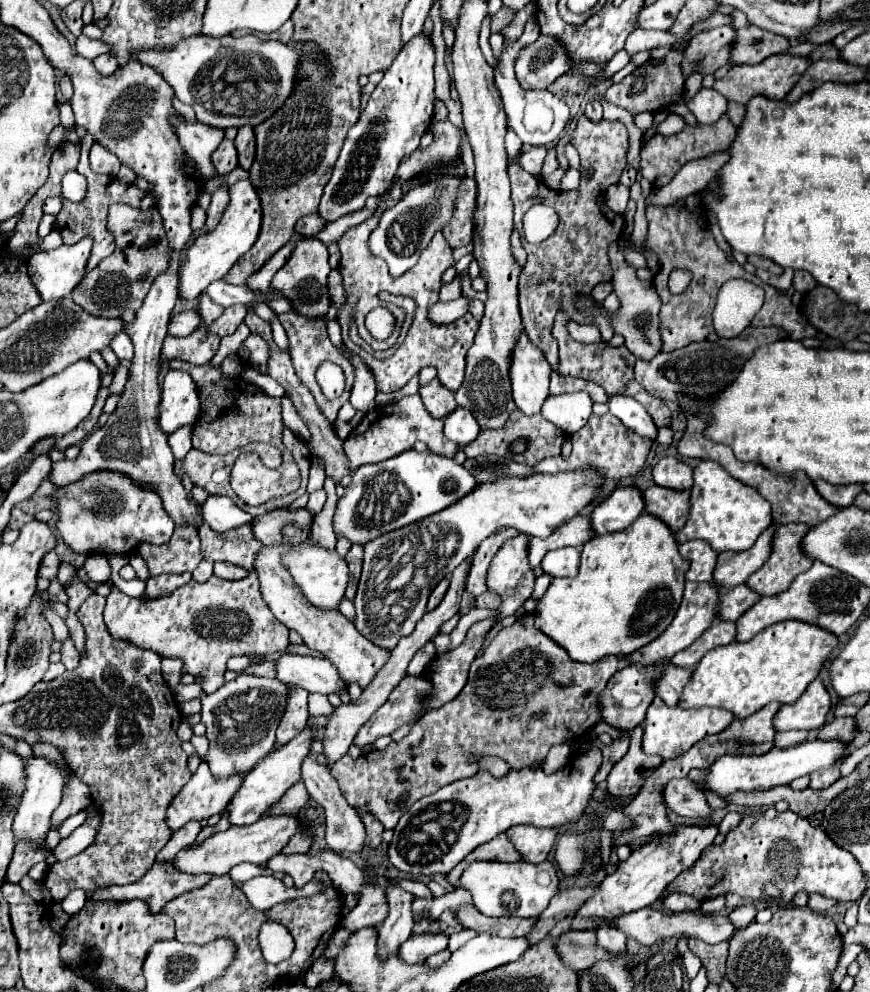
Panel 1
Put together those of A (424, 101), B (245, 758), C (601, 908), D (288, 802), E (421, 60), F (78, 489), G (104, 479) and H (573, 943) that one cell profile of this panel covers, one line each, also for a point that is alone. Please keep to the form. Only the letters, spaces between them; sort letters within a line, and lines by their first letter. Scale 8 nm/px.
A E
B
C
D
F G
H

